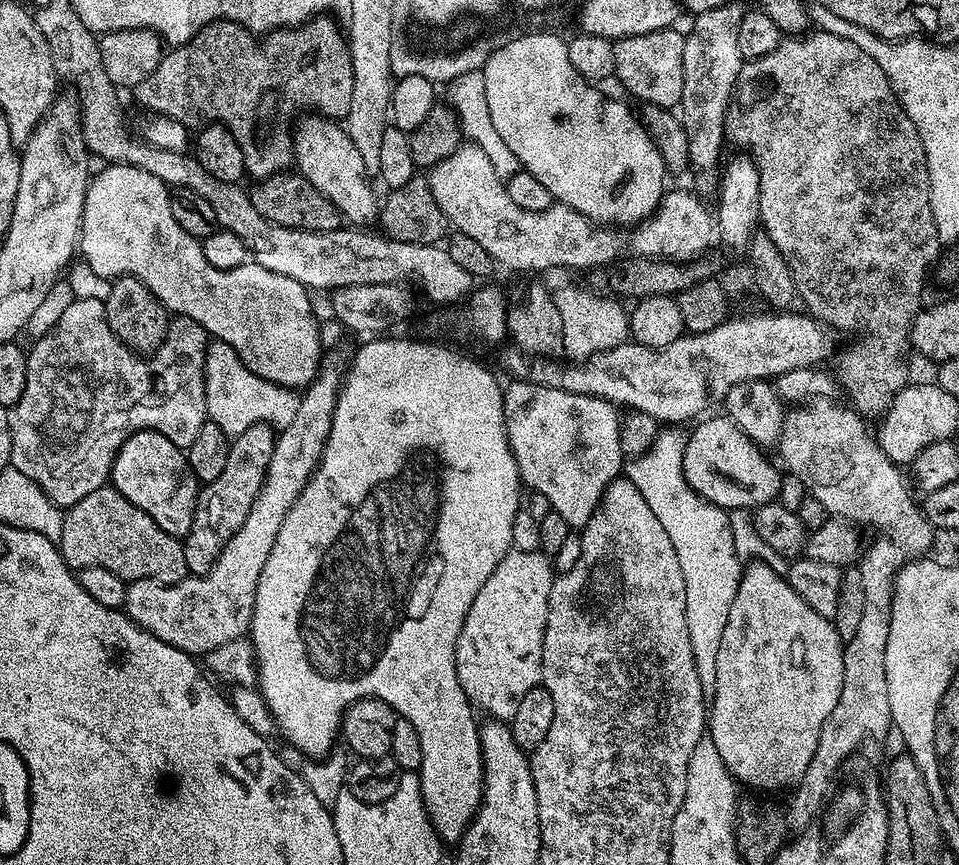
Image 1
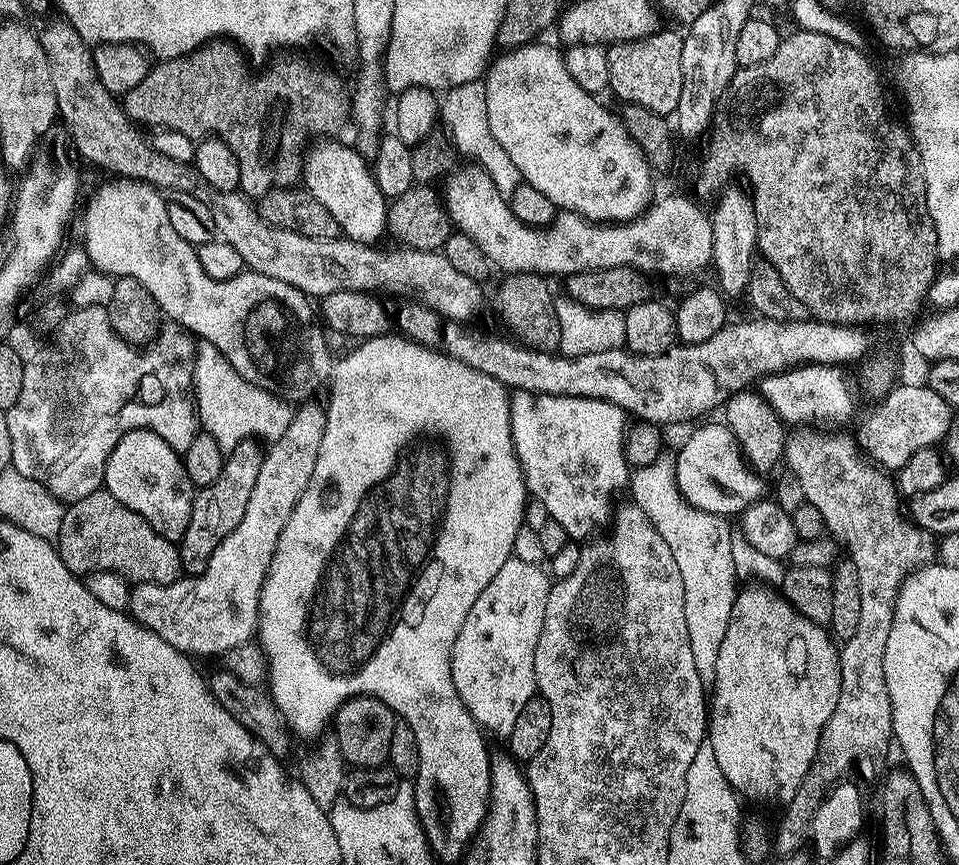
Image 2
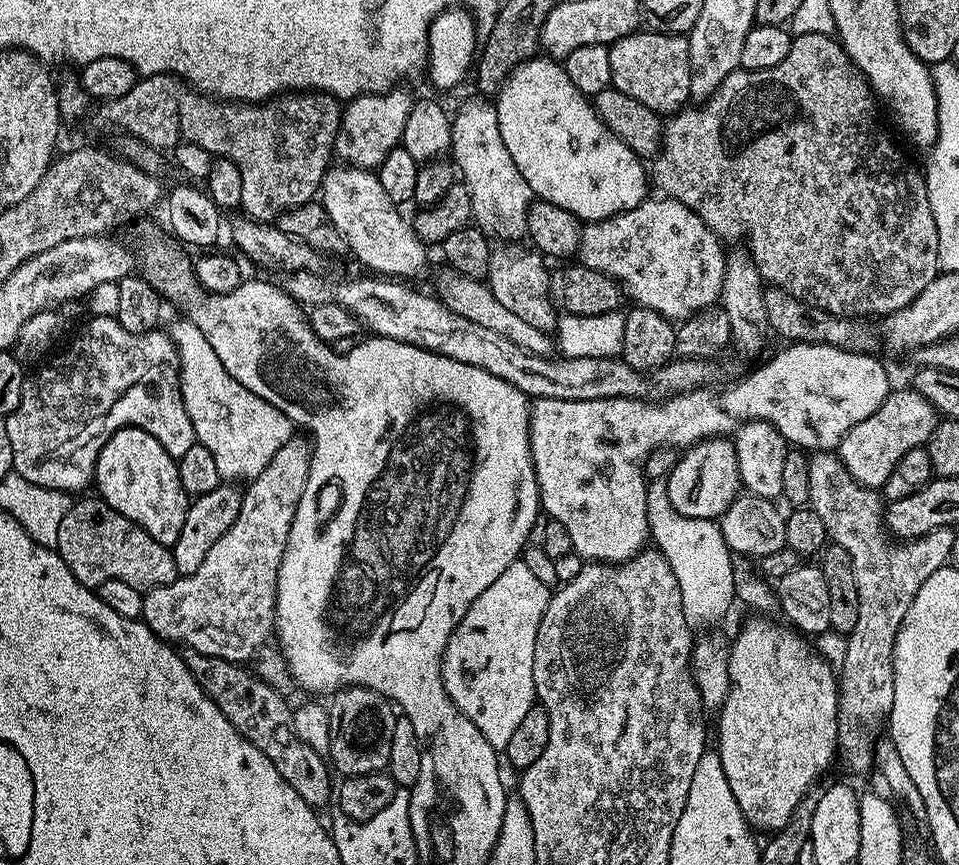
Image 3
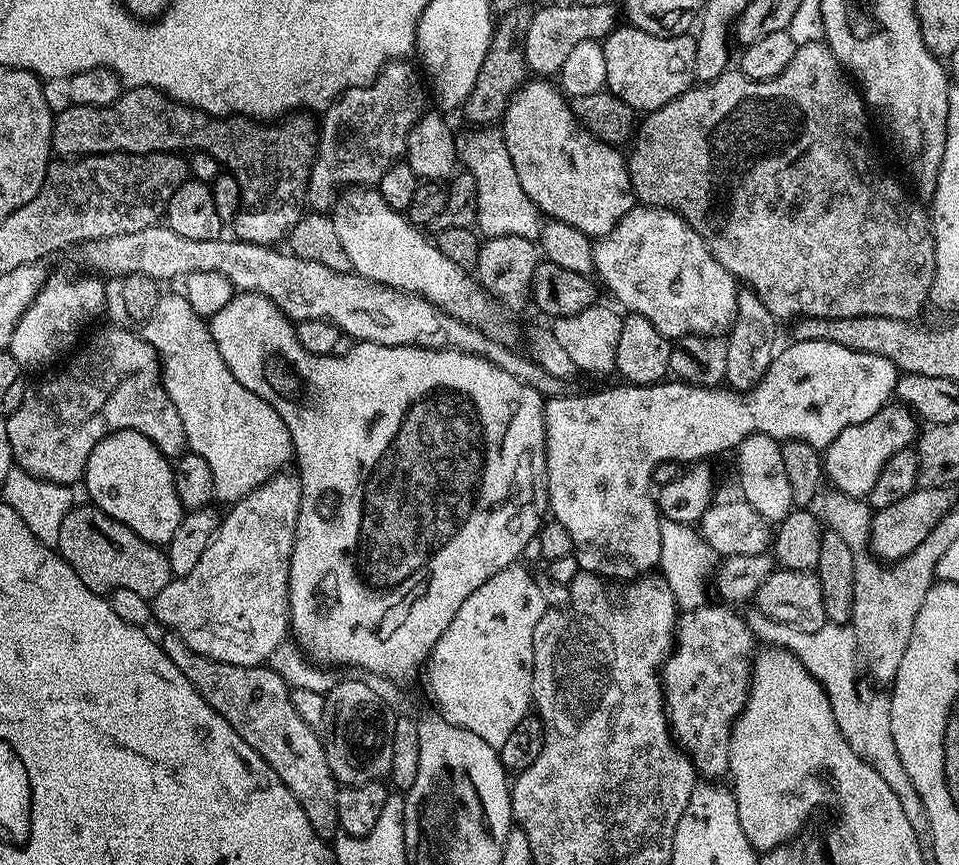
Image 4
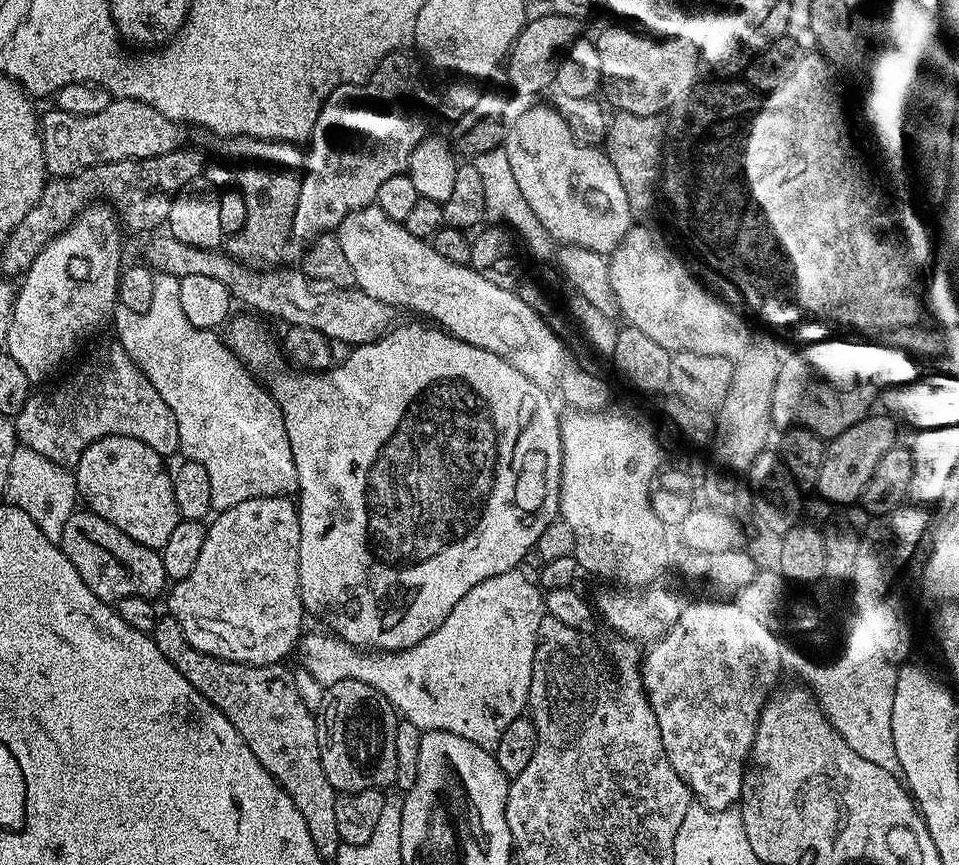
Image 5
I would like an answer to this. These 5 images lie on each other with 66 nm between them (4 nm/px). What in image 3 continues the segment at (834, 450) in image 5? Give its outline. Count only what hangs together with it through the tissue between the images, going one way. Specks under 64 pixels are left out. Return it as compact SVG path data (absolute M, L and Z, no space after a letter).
M914 390L908 392L889 391L887 398L866 418L858 422L844 437L838 455L844 468L863 488L883 489L890 470L898 466L898 458L915 448L923 448L932 438L938 423L936 408Z

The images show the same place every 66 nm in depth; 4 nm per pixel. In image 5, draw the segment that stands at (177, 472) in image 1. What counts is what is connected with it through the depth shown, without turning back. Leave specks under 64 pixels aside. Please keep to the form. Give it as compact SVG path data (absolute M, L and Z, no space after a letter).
M113 434L103 436L98 442L90 445L80 455L80 460L74 466L76 478L76 490L81 501L86 503L87 511L98 514L110 522L110 526L118 526L122 534L134 538L147 548L162 549L166 546L174 526L180 524L178 506L174 502L174 490L172 489L172 472L167 468L165 457L159 456L155 448L151 448L146 442L140 440L136 434Z

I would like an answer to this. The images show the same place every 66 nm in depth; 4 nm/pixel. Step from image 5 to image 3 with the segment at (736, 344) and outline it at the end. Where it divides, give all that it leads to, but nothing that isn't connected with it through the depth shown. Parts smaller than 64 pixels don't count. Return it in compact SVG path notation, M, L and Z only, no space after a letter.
M645 198L629 212L585 223L580 230L578 260L617 280L633 305L654 310L673 322L688 320L719 301L726 248L682 202L652 199Z

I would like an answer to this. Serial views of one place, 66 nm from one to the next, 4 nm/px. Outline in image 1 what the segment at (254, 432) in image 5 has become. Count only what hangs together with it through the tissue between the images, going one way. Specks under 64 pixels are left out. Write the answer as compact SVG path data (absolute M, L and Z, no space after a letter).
M209 347L204 359L204 393L206 394L207 419L218 425L225 436L240 436L255 424L271 424L276 416L292 416L298 410L301 395L295 389L272 384L256 376L236 356L233 348Z

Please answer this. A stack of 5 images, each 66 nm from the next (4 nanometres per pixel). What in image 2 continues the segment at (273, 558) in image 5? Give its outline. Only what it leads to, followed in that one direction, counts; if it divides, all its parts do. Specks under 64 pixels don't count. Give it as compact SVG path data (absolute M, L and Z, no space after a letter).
M316 402L303 403L293 411L290 426L263 453L242 522L222 538L206 570L197 576L185 575L173 584L135 585L128 607L132 619L154 630L170 646L196 658L216 656L219 652L235 653L257 635L262 586L278 538L282 538L282 530L290 522L298 498L310 486L310 474L314 474L314 462L318 462L318 449L326 430L324 414L325 409Z

